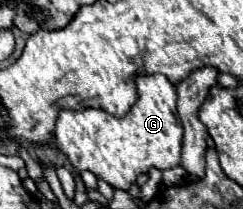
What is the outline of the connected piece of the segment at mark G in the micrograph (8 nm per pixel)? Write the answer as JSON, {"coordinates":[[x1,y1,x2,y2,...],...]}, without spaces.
{"coordinates":[[141,75,137,77,137,89,139,99,125,117,117,119,101,109,63,109,53,135,53,147,65,153,79,173,91,171,113,189,123,191,129,191,137,177,147,173,151,167,163,171,177,167,181,161,183,125,175,109,175,87,165,75]]}

